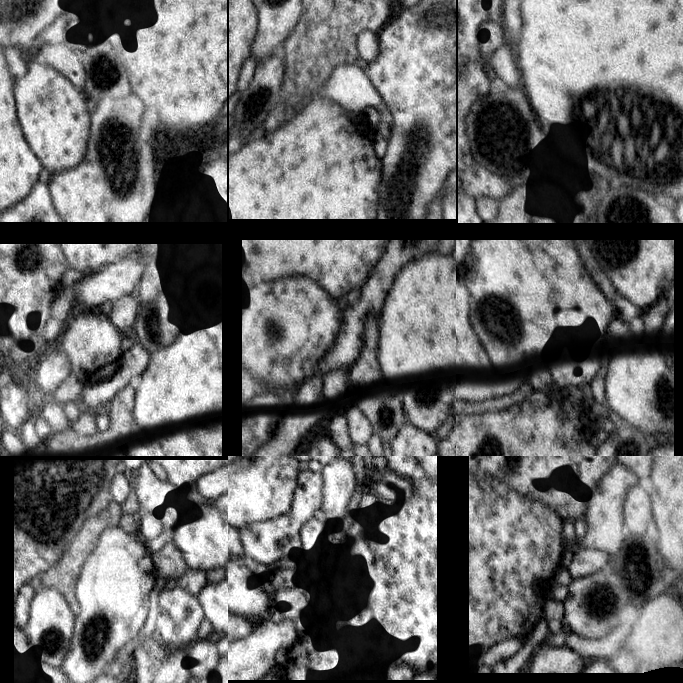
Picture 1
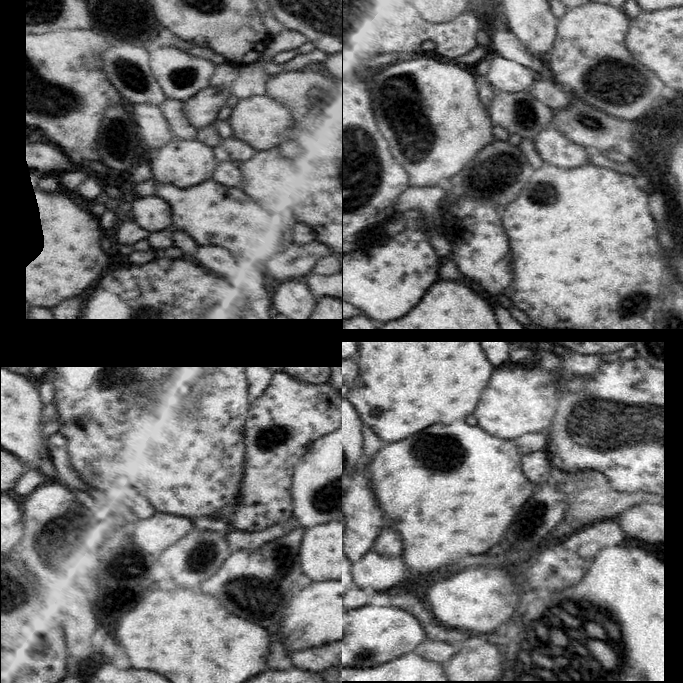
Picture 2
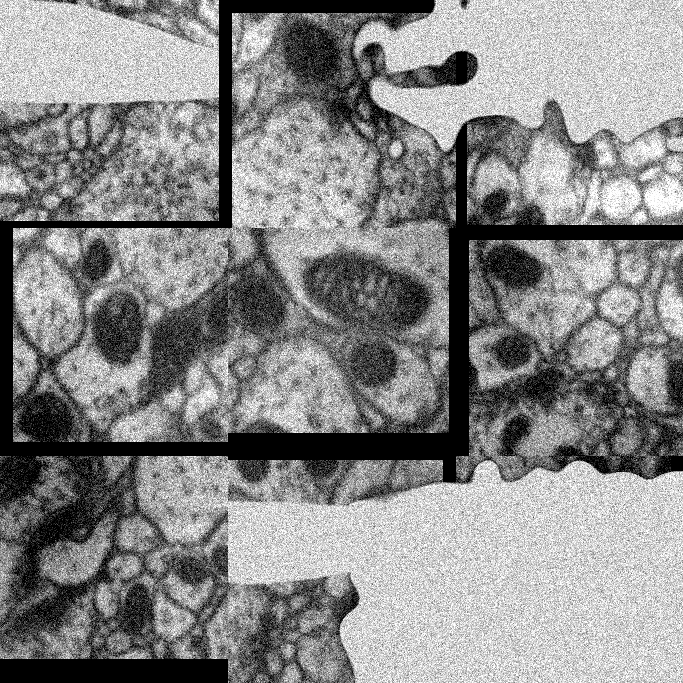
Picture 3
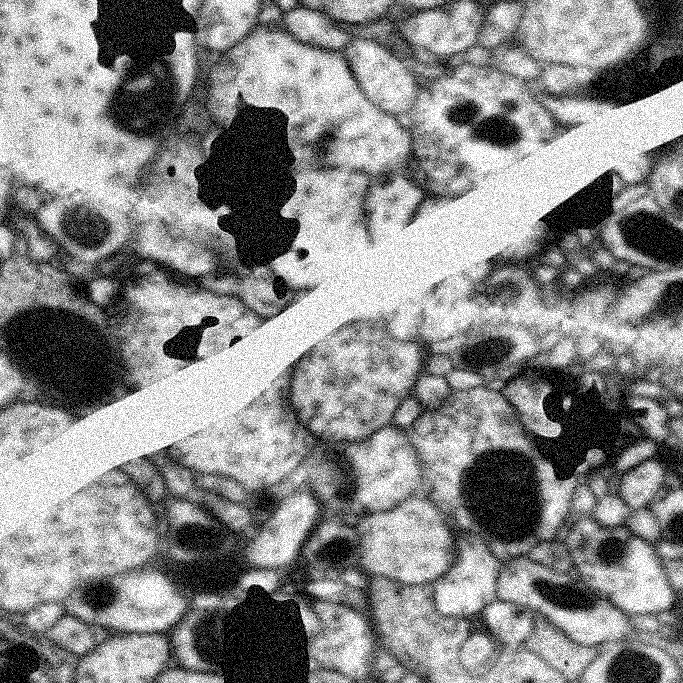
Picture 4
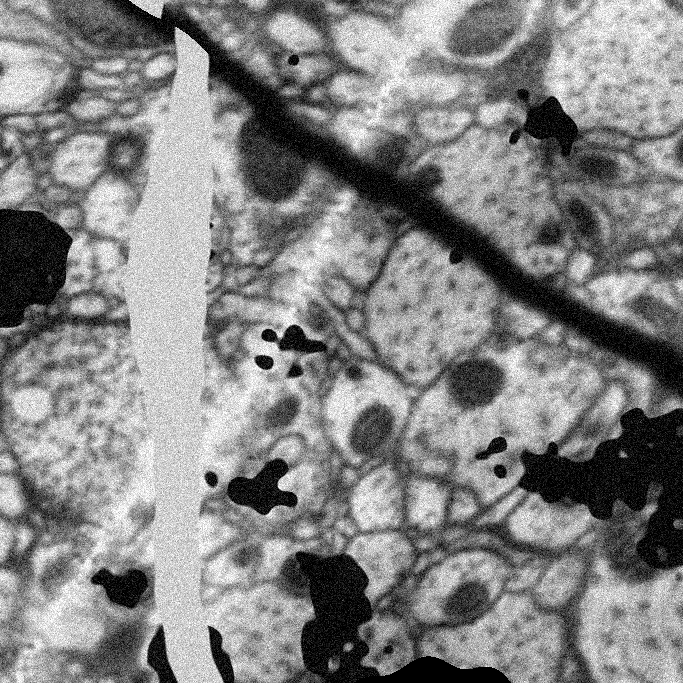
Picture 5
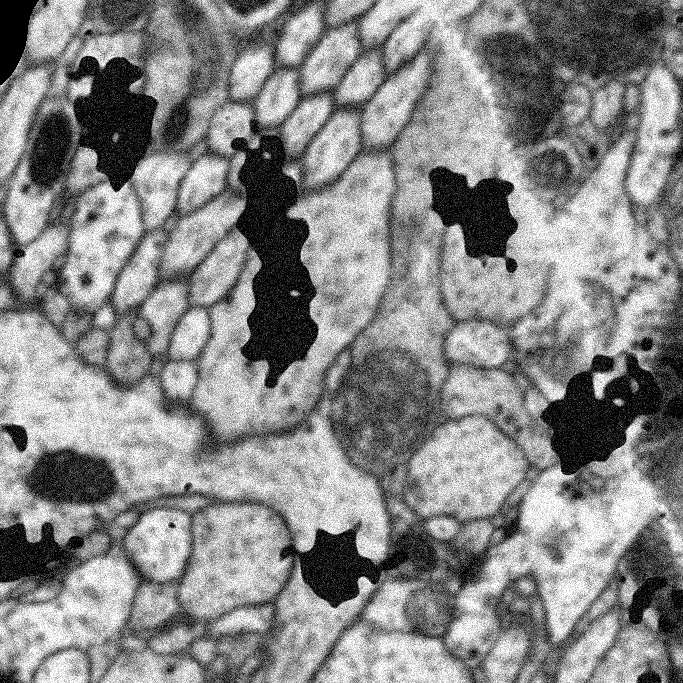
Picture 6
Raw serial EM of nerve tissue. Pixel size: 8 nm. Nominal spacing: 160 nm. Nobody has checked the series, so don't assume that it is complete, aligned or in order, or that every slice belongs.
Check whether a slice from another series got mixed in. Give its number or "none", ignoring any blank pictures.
6

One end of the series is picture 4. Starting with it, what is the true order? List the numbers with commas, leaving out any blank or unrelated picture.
4, 3, 1, 5, 2

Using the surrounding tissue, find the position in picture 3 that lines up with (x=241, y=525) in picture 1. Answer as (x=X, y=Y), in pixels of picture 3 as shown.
(x=9, y=122)

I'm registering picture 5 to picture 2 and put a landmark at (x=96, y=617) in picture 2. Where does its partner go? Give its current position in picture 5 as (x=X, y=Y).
(x=126, y=652)

